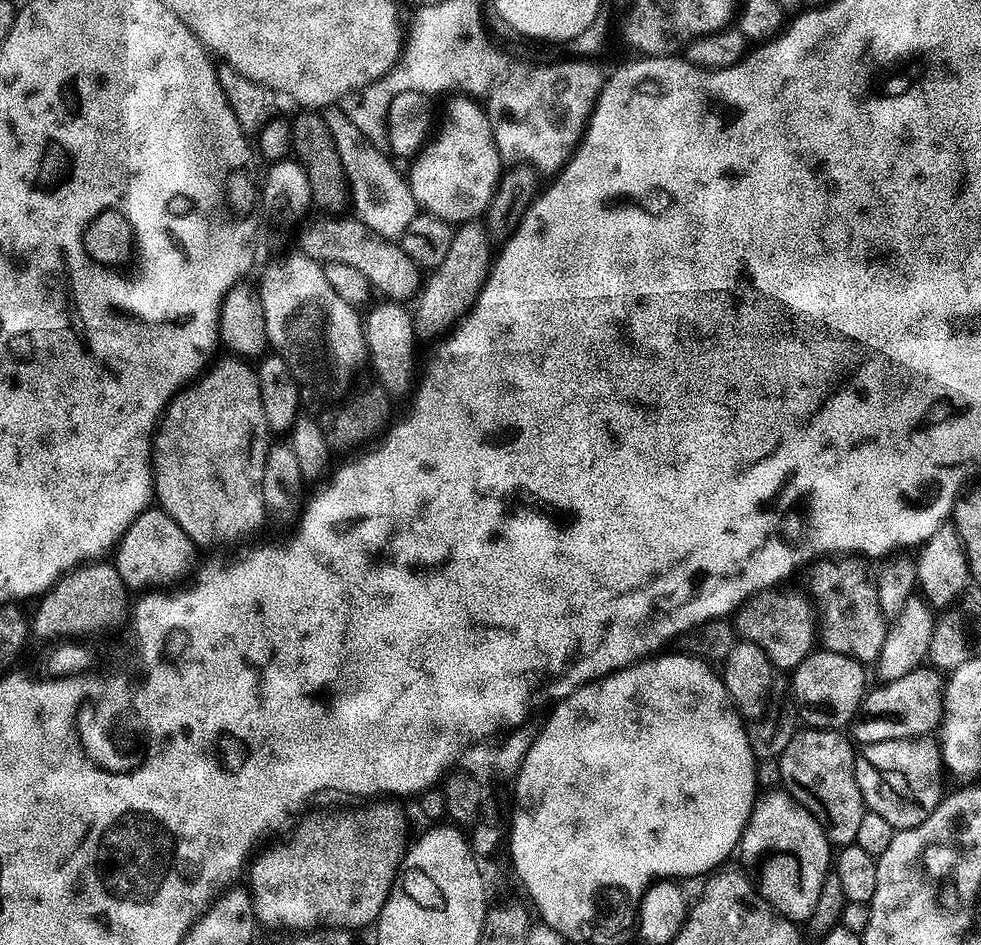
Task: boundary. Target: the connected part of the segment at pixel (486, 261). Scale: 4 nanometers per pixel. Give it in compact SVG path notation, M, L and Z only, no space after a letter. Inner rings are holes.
M469 220L467 224L459 225L450 238L450 251L446 258L431 269L432 276L423 281L414 307L414 323L416 335L421 341L431 336L443 337L452 330L472 311L476 305L482 286L488 281L488 273L494 259L493 237L480 220Z

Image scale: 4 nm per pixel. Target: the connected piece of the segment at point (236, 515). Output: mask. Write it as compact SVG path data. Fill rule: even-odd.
M239 358L227 359L217 359L198 382L177 392L164 409L152 446L155 499L159 507L168 512L170 518L182 526L182 530L186 530L192 543L200 550L216 548L219 544L236 544L254 535L260 523L266 520L262 502L262 470L266 470L270 433L266 426L266 414L262 414L258 378L251 363Z

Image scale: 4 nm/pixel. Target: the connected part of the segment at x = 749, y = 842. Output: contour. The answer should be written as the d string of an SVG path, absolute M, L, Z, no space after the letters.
M768 790L768 792L759 797L756 801L756 805L752 808L750 818L746 822L744 827L744 833L740 839L738 845L738 857L740 856L739 863L742 865L743 871L747 873L753 884L756 886L756 891L760 893L762 899L770 905L775 912L779 912L780 915L786 917L793 922L807 922L810 918L810 914L814 914L814 906L818 903L818 894L822 894L822 886L824 880L830 875L830 869L834 864L834 848L833 845L828 842L828 835L825 834L824 828L814 818L814 814L810 814L810 810L806 810L798 803L794 797L792 797L791 791L785 790L785 792L772 792L776 790Z

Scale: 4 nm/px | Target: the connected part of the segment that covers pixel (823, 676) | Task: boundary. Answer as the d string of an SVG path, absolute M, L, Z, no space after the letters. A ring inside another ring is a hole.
M827 650L809 652L808 657L790 672L792 692L796 695L797 702L795 703L802 709L803 723L810 728L837 730L851 725L861 711L866 689L869 687L864 672L866 672L865 665L855 660L853 656ZM802 707L804 707L804 712Z

